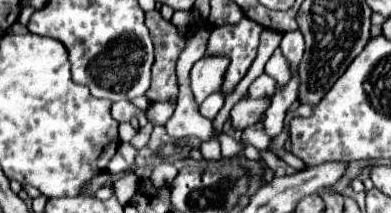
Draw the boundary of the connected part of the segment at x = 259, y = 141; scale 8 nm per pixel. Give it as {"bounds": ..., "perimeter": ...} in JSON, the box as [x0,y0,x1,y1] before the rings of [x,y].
{"bounds":[242,117,270,150],"perimeter":[[[262,117],[254,127],[248,127],[248,129],[242,133],[242,137],[248,141],[248,144],[251,144],[258,150],[266,150],[270,142],[270,137],[263,131],[263,120],[264,117]]]}

